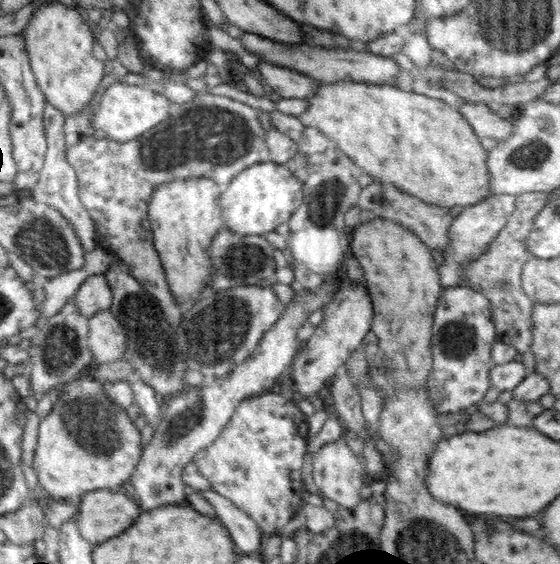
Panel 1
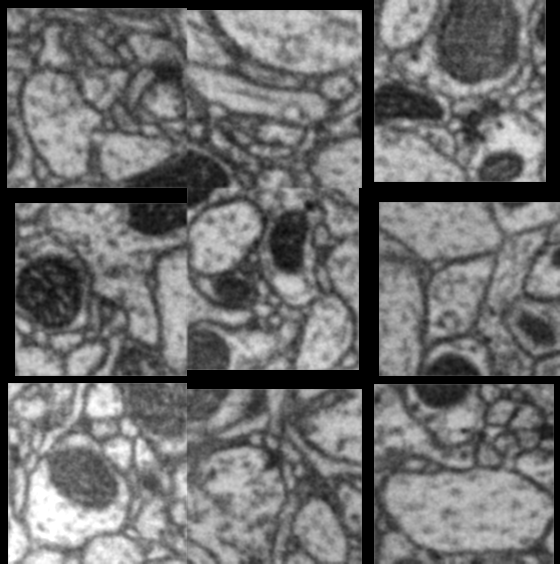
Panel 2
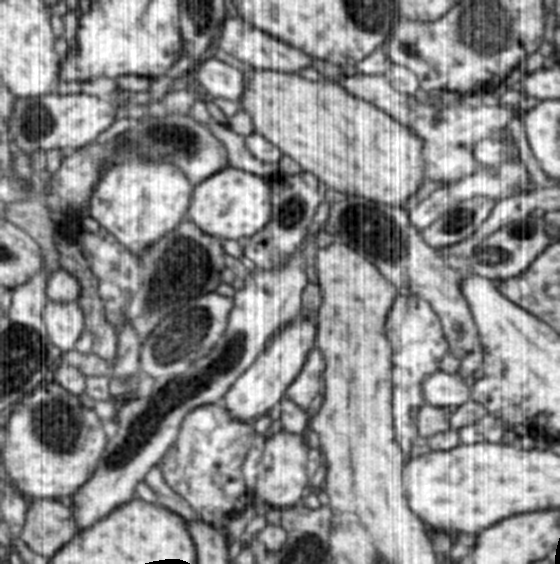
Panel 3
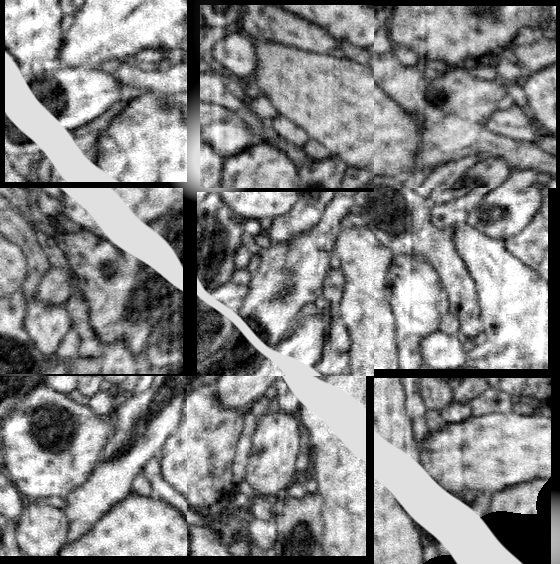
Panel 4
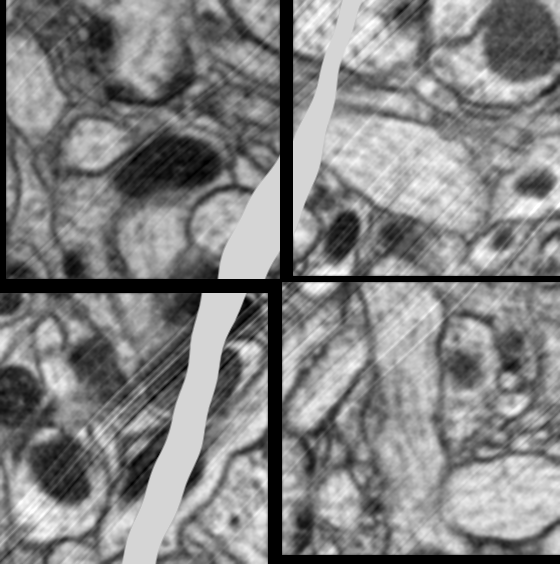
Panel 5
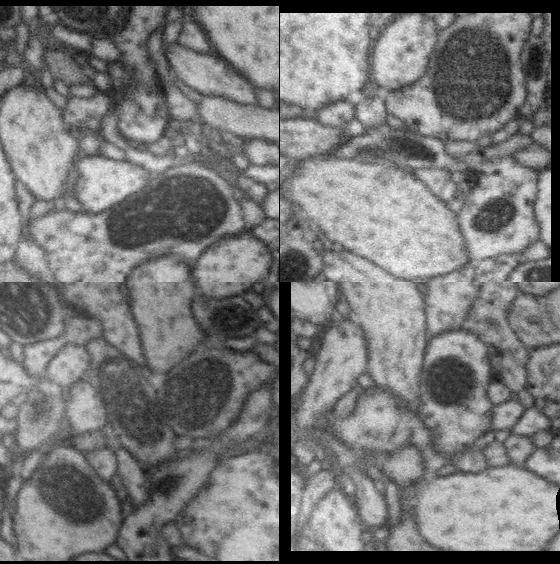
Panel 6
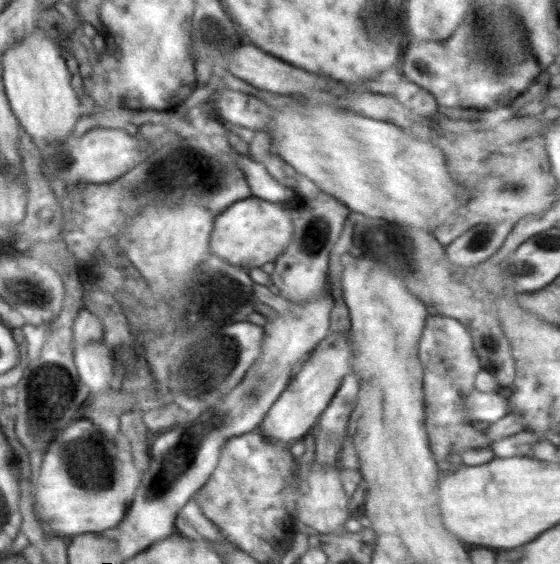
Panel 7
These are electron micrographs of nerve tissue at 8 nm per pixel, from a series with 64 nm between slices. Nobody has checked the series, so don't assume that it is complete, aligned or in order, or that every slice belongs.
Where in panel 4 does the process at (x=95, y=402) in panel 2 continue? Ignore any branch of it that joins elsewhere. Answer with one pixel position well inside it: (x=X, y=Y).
(x=48, y=325)

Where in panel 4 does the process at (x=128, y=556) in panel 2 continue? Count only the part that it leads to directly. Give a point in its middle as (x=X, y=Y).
(x=43, y=530)

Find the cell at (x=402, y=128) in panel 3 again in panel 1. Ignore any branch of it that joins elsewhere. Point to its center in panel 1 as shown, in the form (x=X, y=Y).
(x=422, y=145)

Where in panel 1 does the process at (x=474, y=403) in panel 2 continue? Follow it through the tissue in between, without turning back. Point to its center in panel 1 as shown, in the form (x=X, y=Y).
(x=463, y=325)

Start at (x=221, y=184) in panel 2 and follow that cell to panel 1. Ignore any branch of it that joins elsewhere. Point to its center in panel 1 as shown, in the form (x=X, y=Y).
(x=214, y=137)

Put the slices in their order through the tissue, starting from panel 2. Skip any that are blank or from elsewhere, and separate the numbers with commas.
2, 6, 1, 5, 7, 3, 4

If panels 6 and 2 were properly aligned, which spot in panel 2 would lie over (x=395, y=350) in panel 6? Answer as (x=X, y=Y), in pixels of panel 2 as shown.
(x=398, y=354)

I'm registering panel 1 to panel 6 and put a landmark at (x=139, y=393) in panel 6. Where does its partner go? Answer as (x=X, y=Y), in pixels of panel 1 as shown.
(x=160, y=330)

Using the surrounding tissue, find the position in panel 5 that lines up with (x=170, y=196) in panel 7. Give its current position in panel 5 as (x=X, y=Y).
(x=154, y=185)

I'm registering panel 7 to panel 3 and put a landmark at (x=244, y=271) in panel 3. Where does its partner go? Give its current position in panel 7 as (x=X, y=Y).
(x=271, y=298)

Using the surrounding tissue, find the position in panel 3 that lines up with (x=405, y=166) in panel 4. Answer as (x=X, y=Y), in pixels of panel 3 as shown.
(x=400, y=189)

